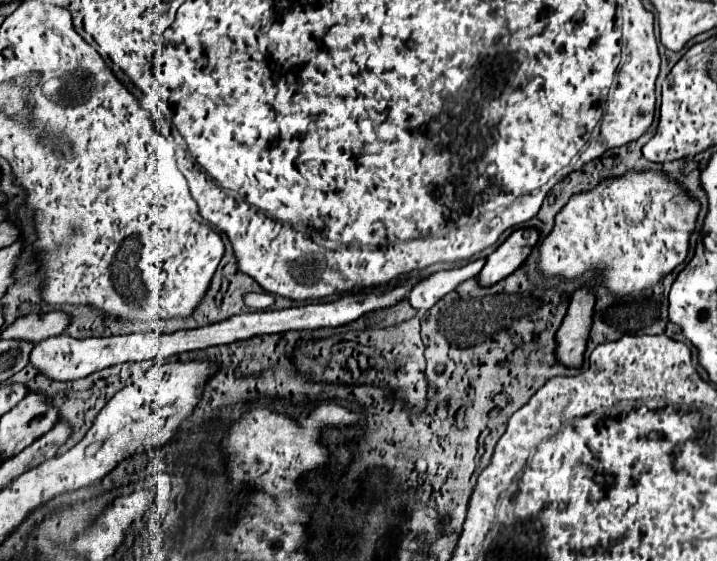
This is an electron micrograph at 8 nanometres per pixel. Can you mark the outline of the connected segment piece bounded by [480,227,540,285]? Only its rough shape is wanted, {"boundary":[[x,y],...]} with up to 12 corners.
{"boundary":[[538,229],[514,231],[480,271],[482,285],[514,273],[536,247]]}

